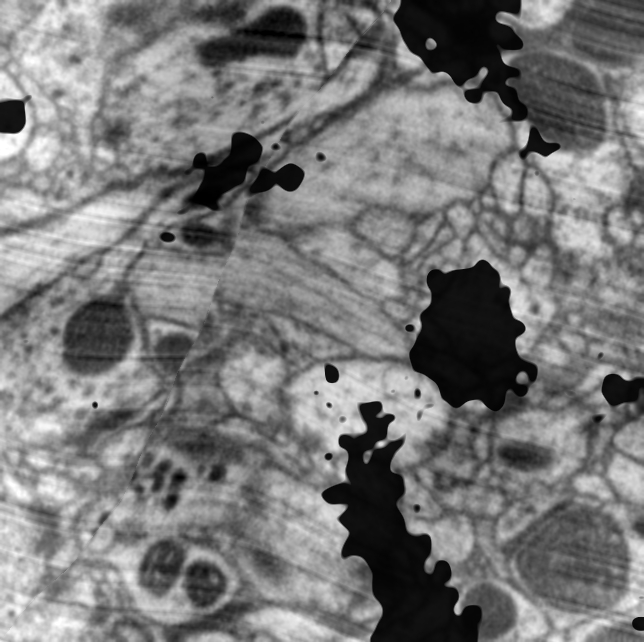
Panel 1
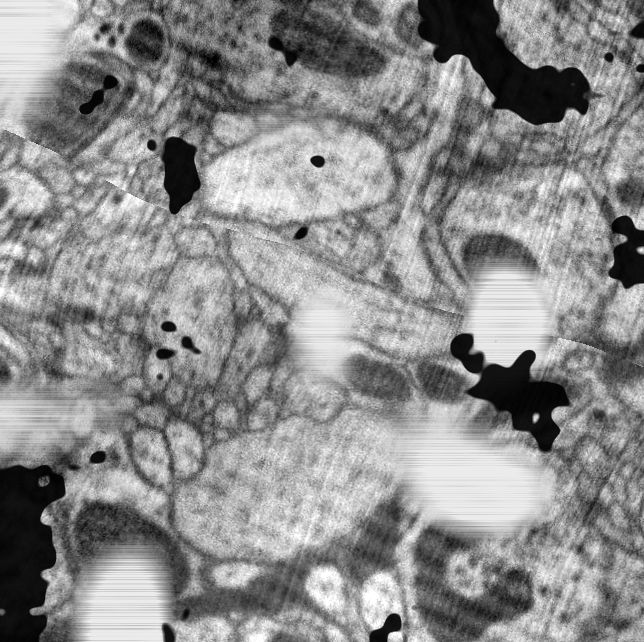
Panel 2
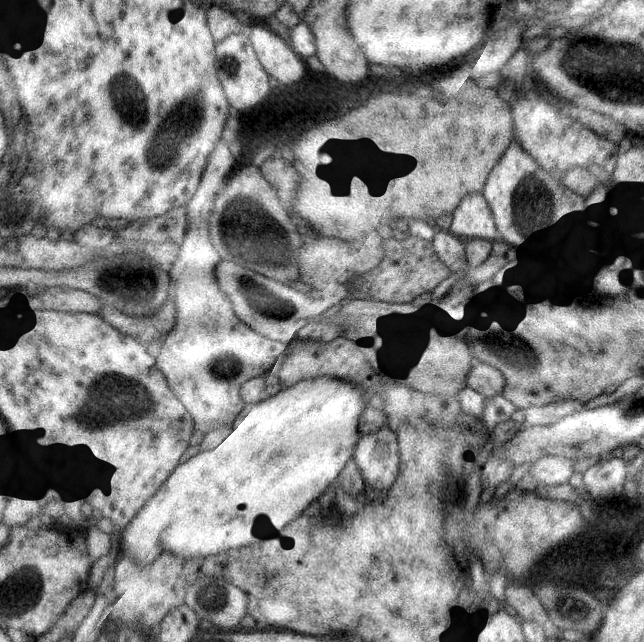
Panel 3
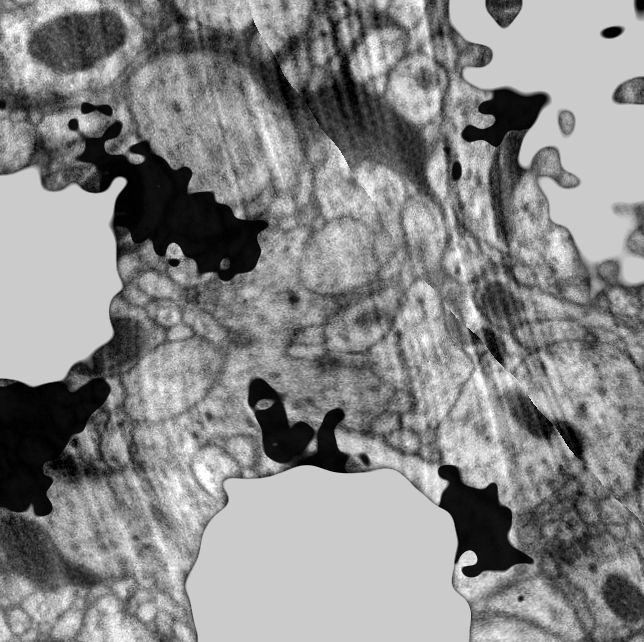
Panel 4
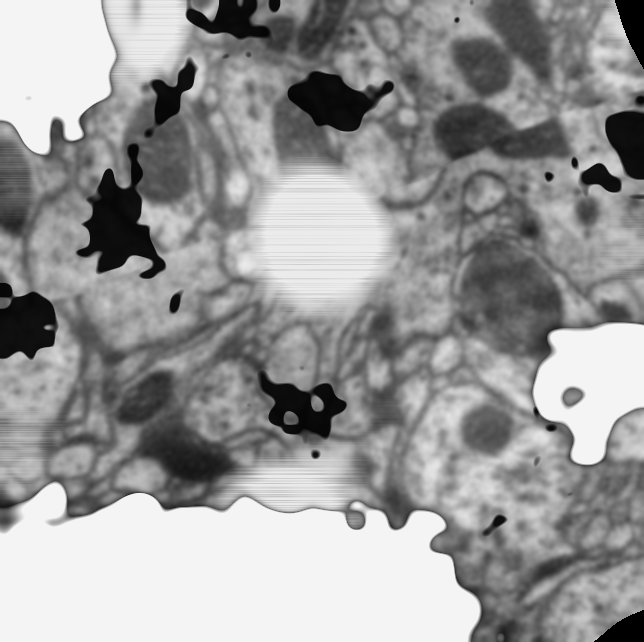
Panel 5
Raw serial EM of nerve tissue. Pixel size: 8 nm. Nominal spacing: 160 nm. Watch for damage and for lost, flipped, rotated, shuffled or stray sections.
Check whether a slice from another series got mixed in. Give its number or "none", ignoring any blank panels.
none

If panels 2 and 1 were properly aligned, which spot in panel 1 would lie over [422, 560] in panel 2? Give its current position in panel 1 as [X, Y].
[287, 94]

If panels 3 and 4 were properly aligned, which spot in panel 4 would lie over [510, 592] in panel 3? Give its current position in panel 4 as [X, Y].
[91, 565]

